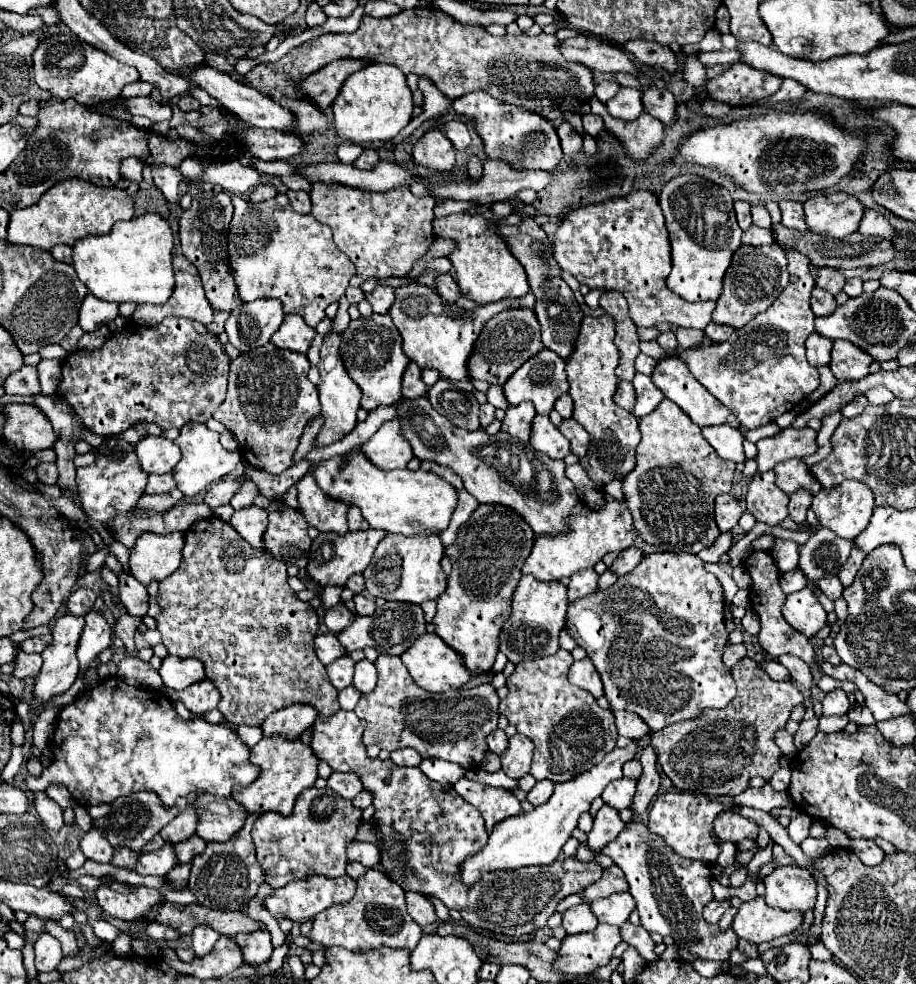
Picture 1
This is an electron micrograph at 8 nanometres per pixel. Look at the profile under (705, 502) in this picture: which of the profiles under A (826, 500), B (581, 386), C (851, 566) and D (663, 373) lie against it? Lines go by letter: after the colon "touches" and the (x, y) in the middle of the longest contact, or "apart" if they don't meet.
A: apart
B: touches (635, 450)
C: apart
D: touches (683, 411)

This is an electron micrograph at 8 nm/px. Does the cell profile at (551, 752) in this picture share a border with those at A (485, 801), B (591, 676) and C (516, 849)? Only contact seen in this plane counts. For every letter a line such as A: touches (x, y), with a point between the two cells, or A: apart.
A: apart
B: touches (577, 685)
C: touches (588, 768)

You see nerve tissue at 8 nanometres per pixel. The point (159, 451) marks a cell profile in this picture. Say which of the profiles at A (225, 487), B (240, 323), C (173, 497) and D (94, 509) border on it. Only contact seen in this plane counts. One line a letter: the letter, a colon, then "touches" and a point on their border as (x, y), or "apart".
A: apart
B: apart
C: apart
D: touches (139, 461)

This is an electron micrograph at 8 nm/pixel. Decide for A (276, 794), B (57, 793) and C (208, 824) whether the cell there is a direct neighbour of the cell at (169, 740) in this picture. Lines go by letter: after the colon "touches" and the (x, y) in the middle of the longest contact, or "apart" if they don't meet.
A: touches (256, 767)
B: touches (61, 785)
C: touches (214, 794)

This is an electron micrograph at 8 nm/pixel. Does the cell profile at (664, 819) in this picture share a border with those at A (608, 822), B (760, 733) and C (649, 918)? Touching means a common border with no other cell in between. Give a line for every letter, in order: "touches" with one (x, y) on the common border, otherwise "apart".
A: apart
B: touches (695, 793)
C: touches (673, 850)

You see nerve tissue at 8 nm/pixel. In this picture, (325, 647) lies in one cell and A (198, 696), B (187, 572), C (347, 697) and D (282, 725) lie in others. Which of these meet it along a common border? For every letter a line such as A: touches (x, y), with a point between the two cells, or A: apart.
A: apart
B: touches (315, 651)
C: apart
D: apart

